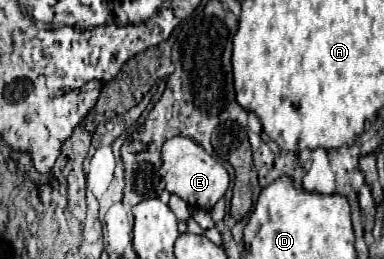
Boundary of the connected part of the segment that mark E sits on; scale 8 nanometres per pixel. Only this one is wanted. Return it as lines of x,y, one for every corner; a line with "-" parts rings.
176,135
162,145
162,179
170,193
176,193
194,209
206,209
206,211
210,211
224,197
230,183
224,165
220,165
190,137
182,135

